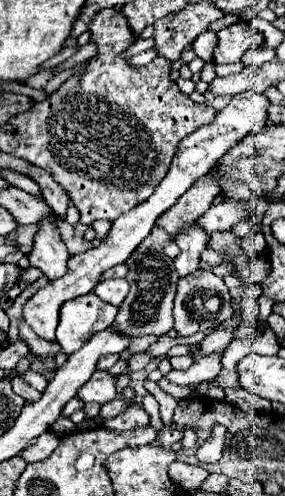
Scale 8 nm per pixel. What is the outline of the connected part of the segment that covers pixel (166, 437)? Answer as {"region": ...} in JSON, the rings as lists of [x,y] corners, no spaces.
{"region":[[[164,427],[160,433],[158,433],[158,439],[160,439],[160,443],[164,445],[164,447],[170,447],[172,443],[176,443],[176,441],[180,441],[184,435],[180,433],[180,431],[170,431],[168,427]]]}

